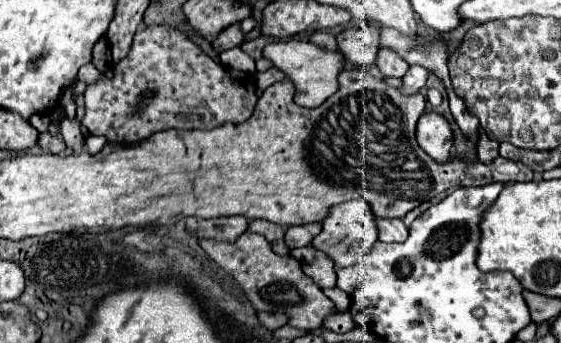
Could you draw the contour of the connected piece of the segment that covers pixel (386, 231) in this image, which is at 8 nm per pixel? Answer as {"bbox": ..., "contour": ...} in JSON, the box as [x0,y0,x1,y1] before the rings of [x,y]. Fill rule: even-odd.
{"bbox":[376,219,408,243],"contour":[[[378,219],[376,223],[380,231],[380,241],[402,243],[408,239],[408,227],[402,223],[402,219]]]}

